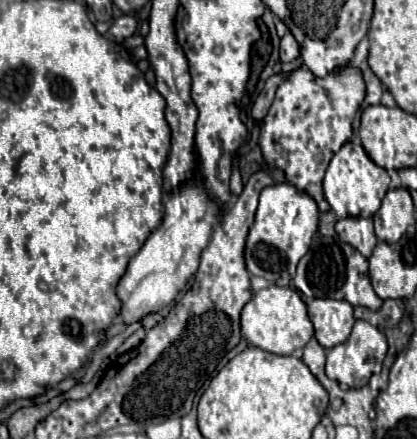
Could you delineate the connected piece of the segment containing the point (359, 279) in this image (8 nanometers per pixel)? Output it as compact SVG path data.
M317 233L313 237L313 243L307 251L307 255L299 261L297 273L293 277L295 287L307 297L329 297L329 299L343 299L351 303L353 307L369 307L371 311L377 311L381 307L381 299L375 295L369 275L367 275L367 259L355 251L351 245L337 239L333 233Z

